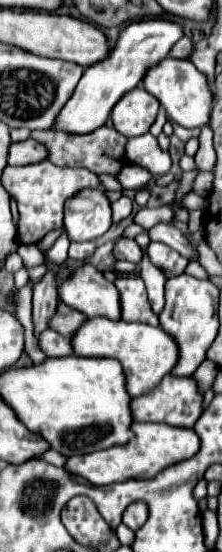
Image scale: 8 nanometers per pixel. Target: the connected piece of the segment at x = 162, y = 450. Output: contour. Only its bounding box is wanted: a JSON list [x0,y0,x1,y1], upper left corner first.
[66,422,200,486]

